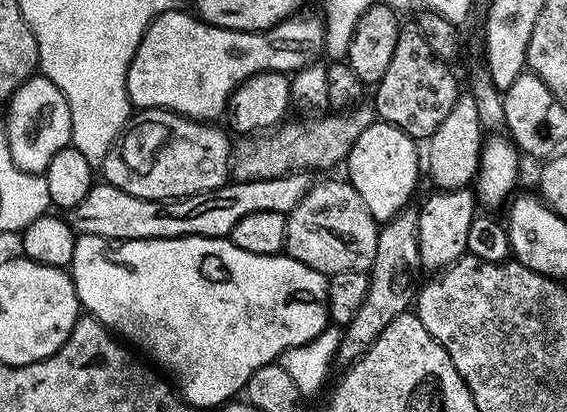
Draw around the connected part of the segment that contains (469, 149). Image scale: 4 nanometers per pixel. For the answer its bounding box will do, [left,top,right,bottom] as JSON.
[426,94,486,192]

